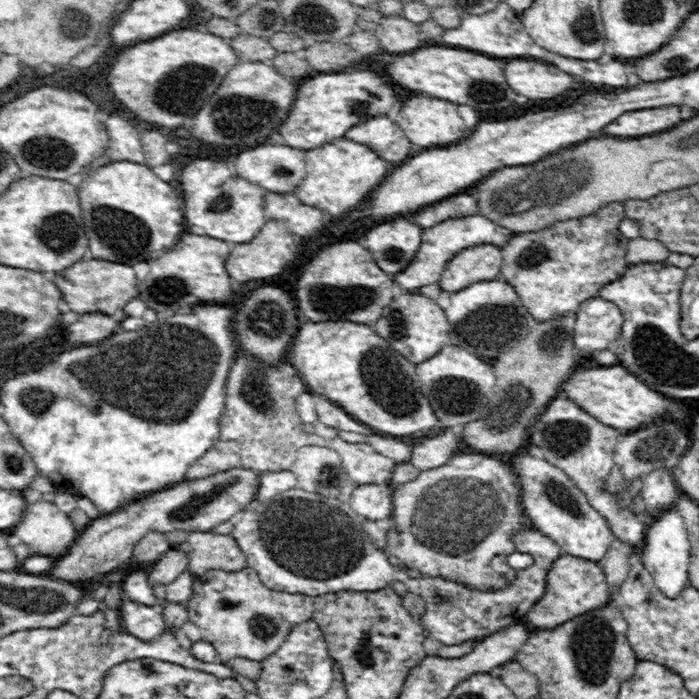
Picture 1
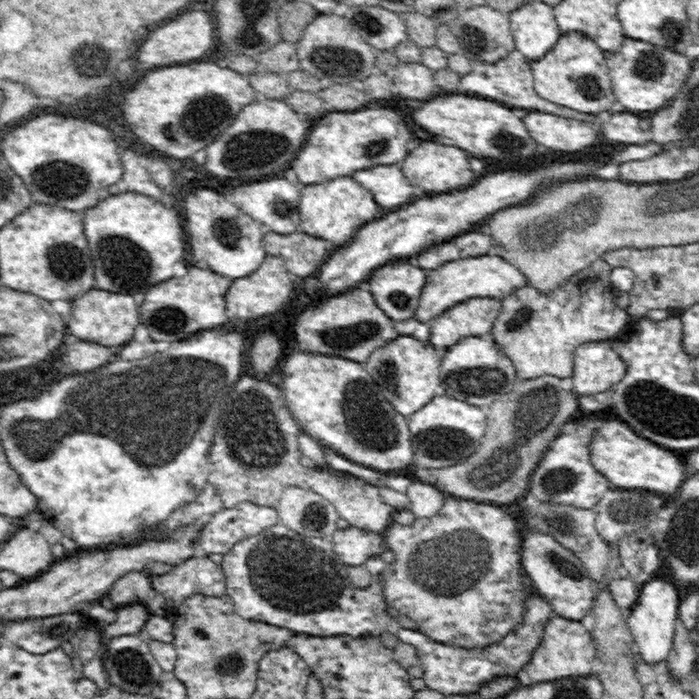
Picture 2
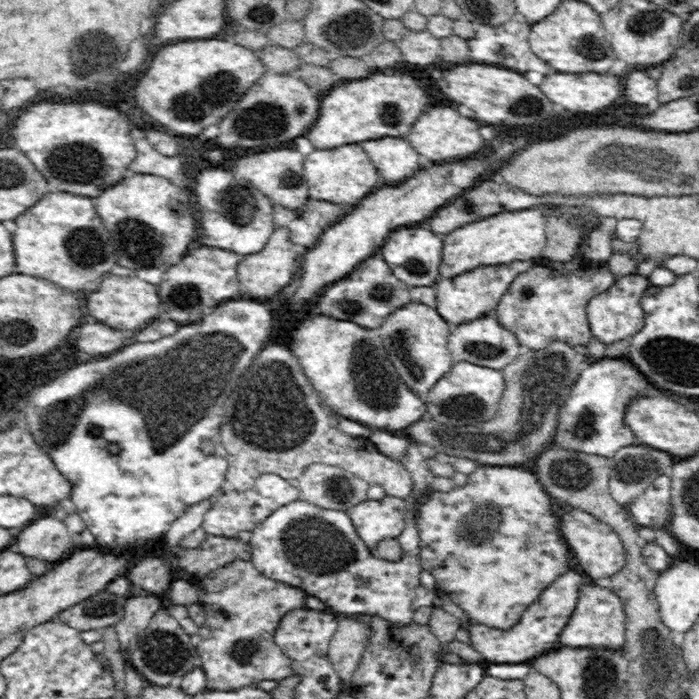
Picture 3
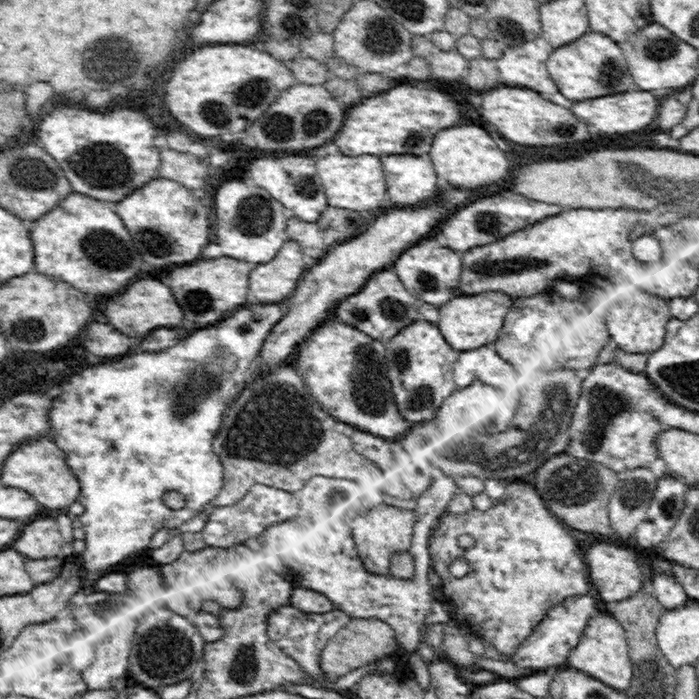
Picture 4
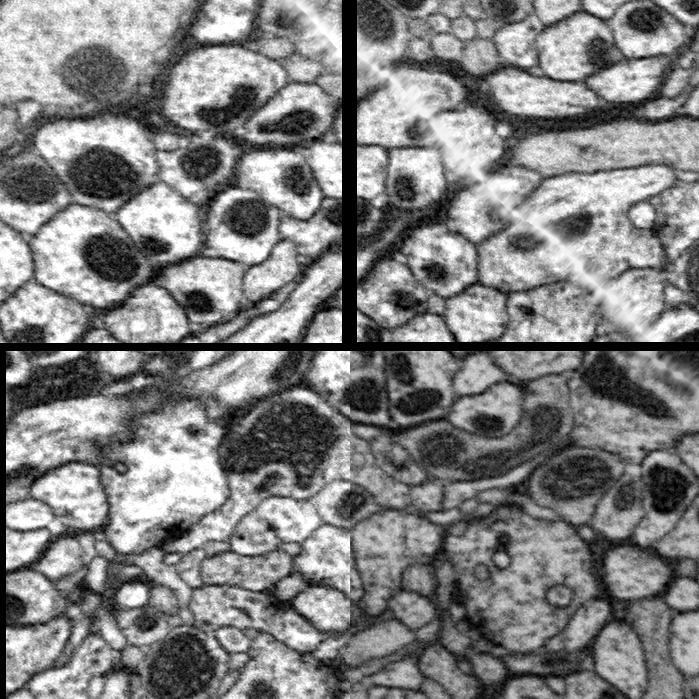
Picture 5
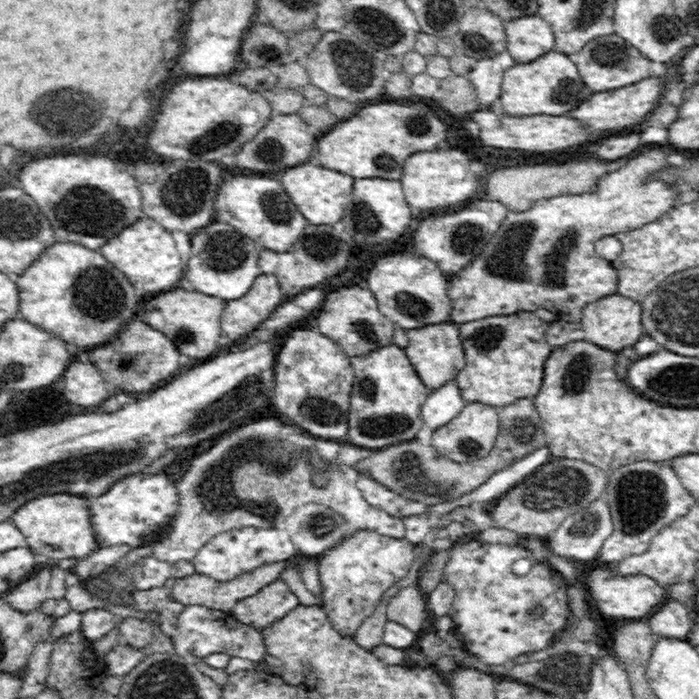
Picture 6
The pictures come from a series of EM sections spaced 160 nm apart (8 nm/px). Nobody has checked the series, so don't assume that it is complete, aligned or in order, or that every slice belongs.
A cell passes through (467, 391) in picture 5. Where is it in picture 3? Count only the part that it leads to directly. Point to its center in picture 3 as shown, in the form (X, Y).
(483, 342)

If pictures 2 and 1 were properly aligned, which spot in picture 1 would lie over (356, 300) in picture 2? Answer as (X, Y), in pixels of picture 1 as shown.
(363, 264)

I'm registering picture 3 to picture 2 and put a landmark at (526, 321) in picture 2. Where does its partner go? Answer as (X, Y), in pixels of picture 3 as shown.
(534, 277)

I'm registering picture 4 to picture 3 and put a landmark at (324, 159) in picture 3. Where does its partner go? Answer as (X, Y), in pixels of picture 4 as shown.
(336, 166)

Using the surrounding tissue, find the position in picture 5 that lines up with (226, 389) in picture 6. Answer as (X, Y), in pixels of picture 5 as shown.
(263, 370)

